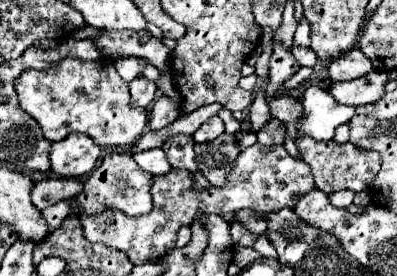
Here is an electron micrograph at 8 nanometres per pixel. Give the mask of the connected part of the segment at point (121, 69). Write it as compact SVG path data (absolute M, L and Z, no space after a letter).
M118 58L114 60L114 68L126 82L132 82L140 74L140 64L136 58Z

